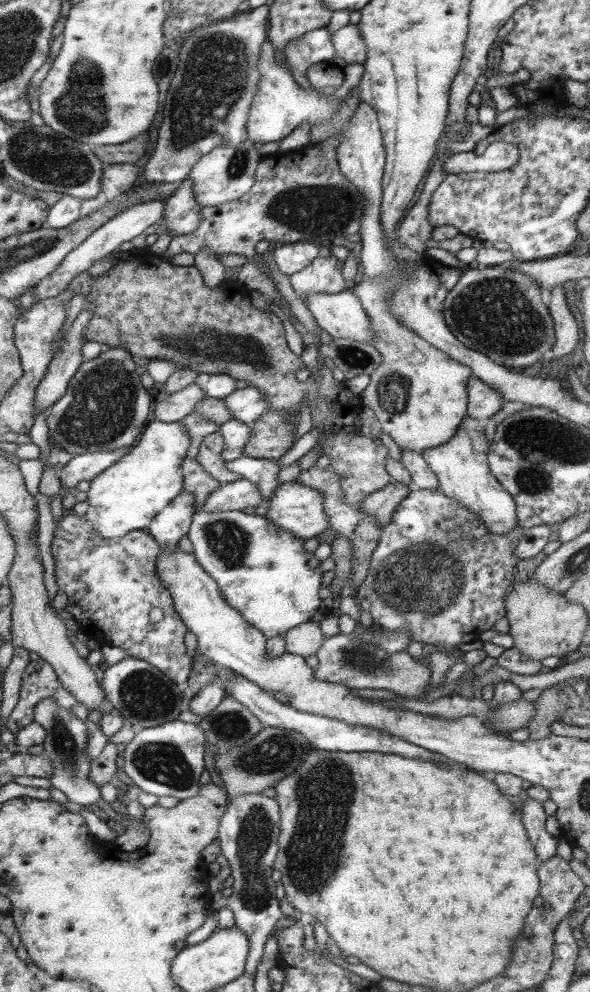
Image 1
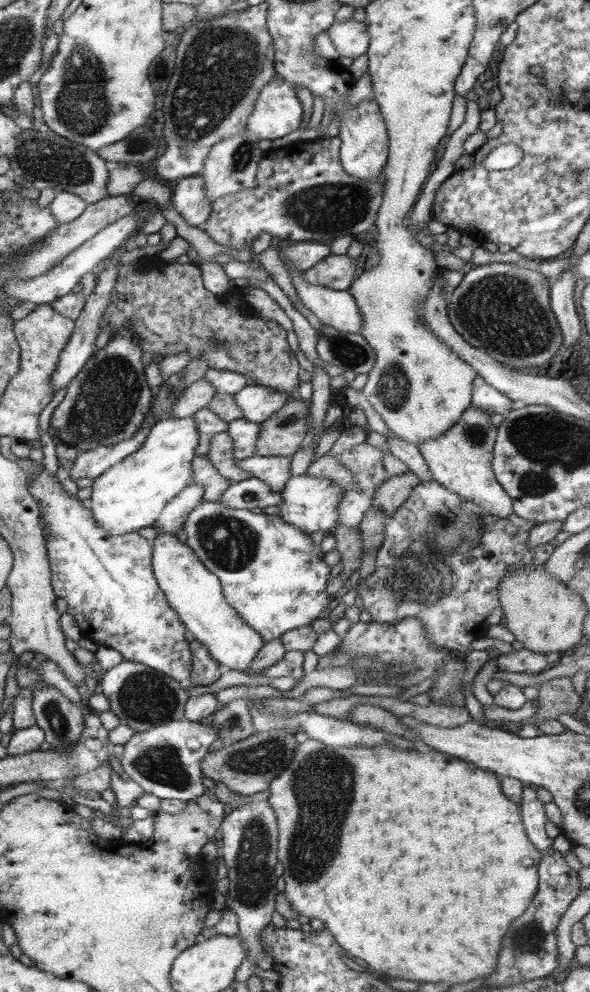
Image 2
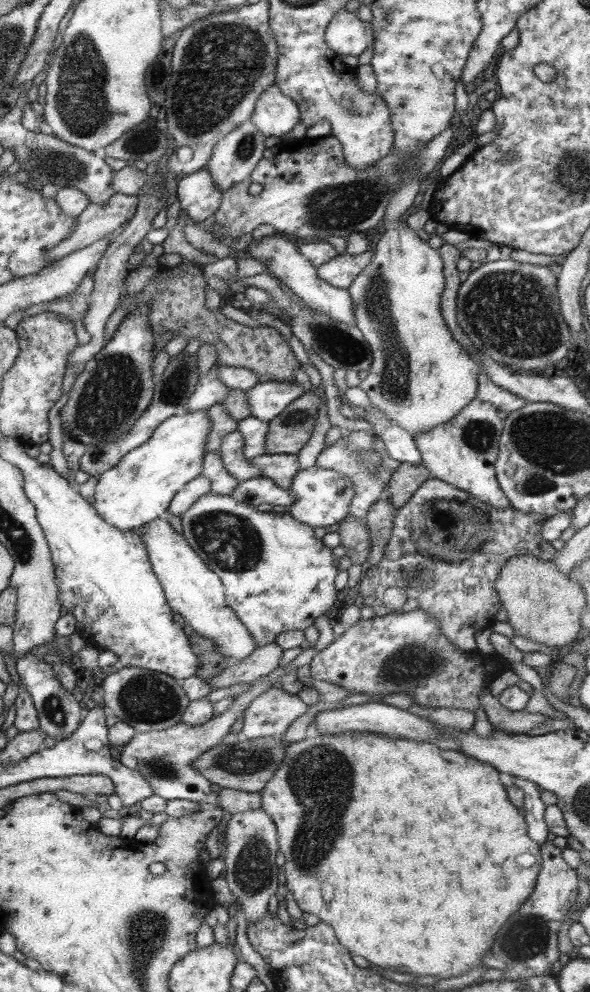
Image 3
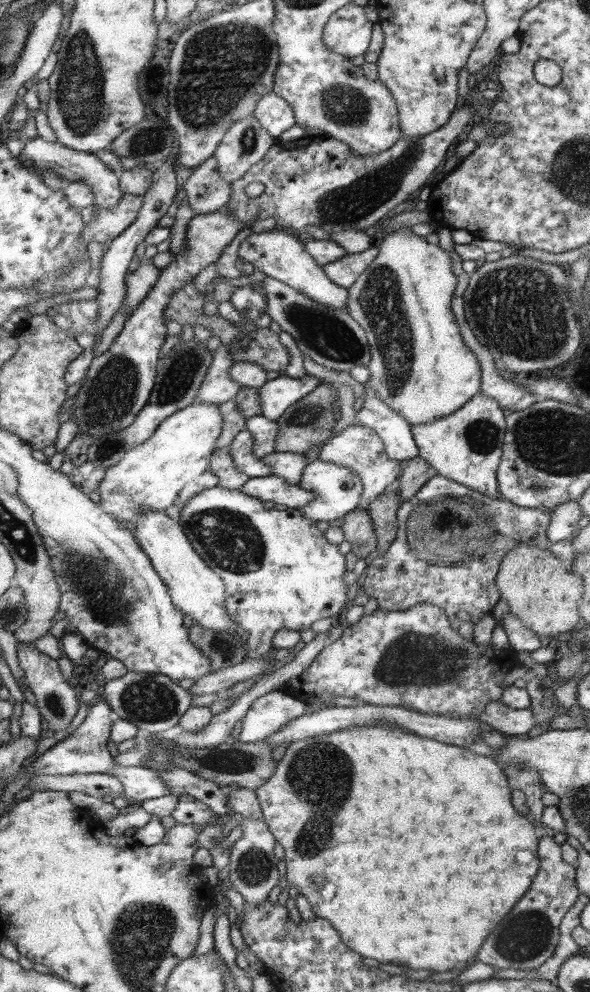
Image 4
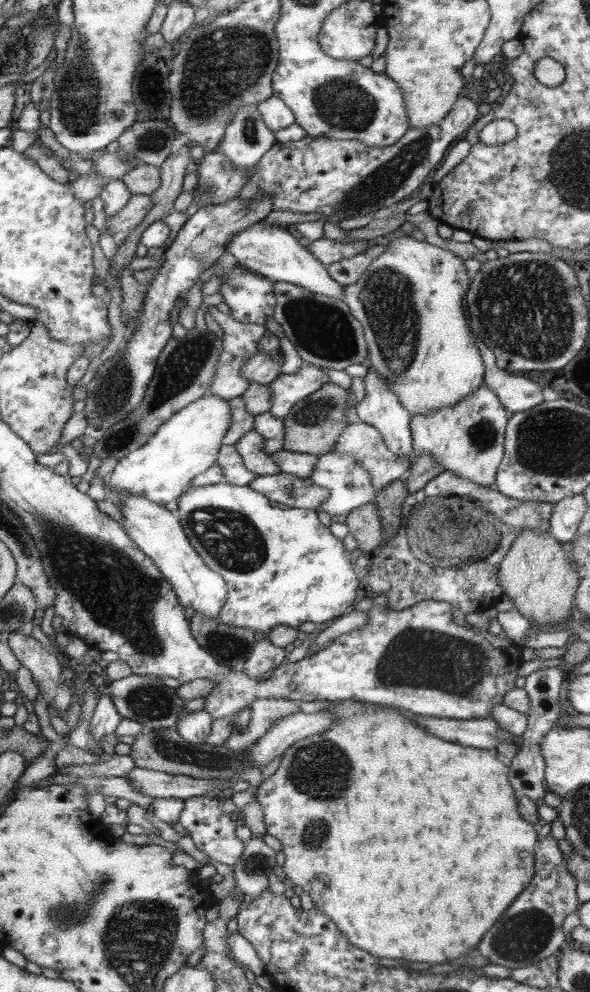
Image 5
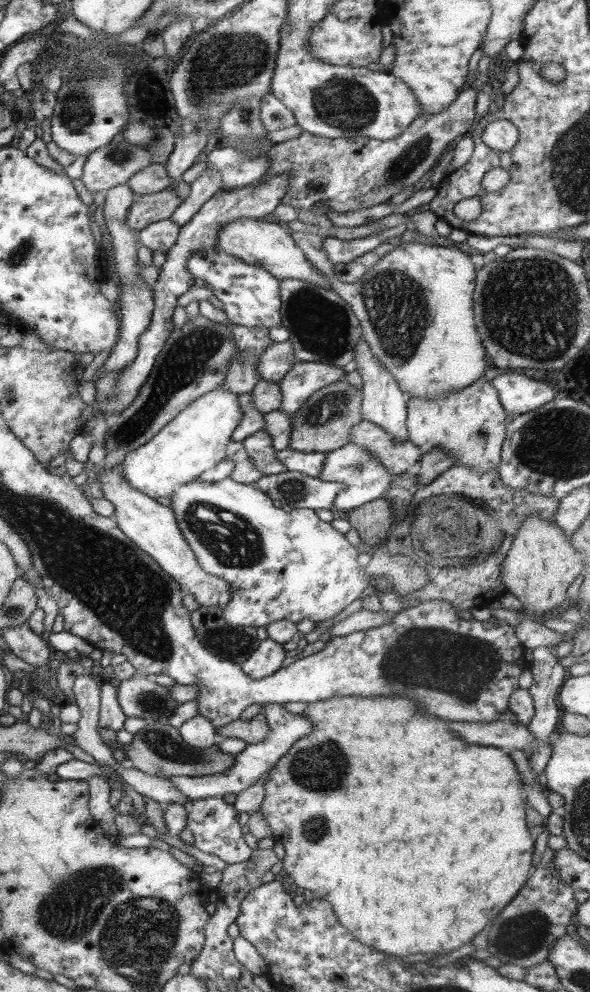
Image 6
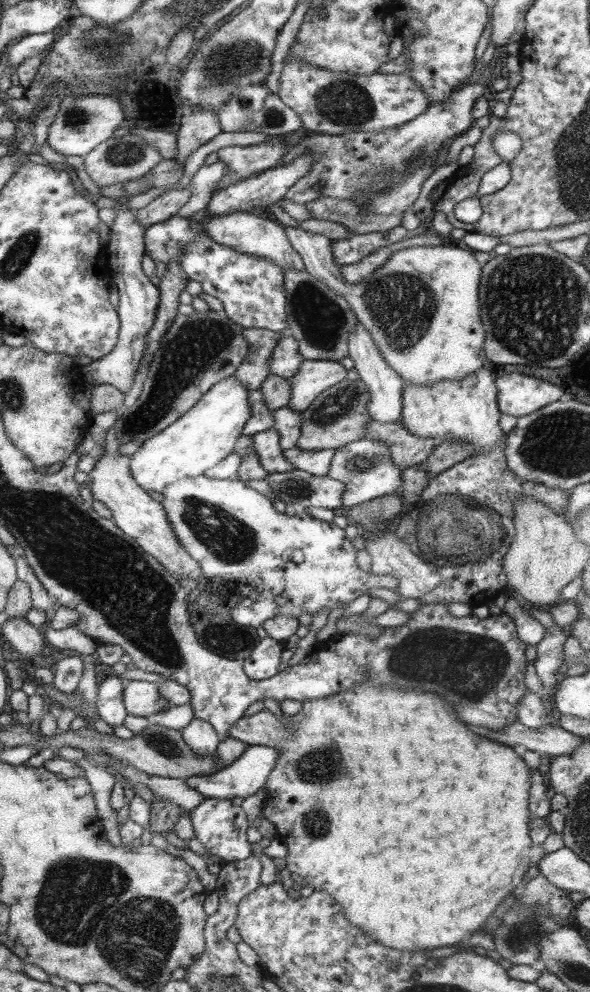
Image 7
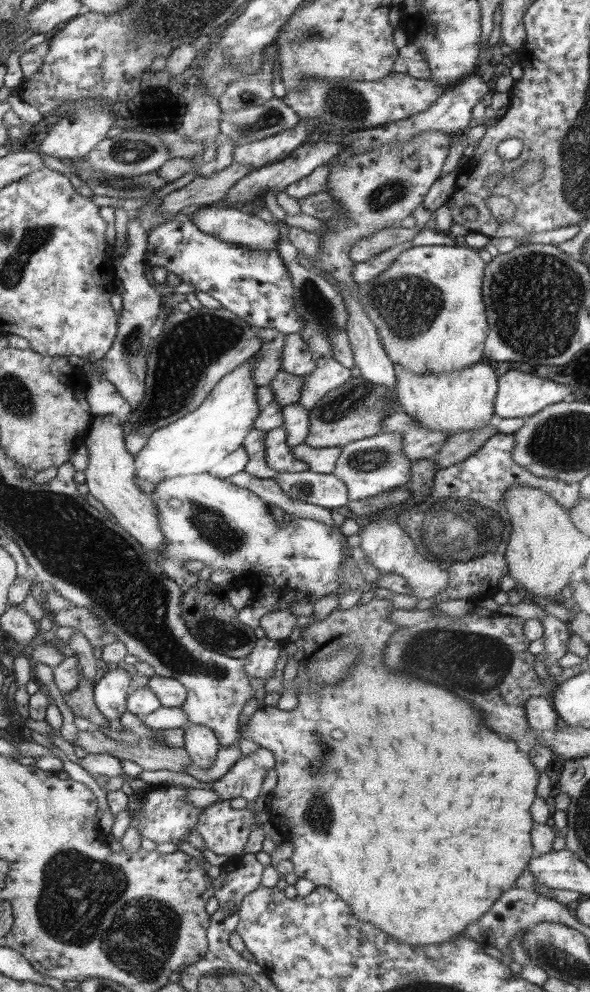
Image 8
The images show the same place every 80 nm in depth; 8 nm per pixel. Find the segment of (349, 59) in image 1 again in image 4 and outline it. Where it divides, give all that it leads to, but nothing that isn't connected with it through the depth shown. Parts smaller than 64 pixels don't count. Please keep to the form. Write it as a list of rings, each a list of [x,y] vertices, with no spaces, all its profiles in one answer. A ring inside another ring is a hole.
[[[352,2],[330,16],[322,40],[332,52],[350,59],[368,50],[372,28],[374,23],[368,19],[366,8]]]

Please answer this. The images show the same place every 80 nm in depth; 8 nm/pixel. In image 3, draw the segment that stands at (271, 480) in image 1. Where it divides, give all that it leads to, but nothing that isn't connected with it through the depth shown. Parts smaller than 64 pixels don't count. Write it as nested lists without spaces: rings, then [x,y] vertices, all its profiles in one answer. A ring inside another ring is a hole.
[[[267,454],[248,460],[255,464],[262,476],[271,478],[274,483],[283,489],[292,486],[293,478],[298,474],[298,458],[294,454]]]

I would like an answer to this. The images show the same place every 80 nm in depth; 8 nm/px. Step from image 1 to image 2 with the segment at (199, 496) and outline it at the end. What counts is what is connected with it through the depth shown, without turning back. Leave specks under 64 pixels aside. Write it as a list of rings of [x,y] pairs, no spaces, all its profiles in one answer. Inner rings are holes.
[[[198,456],[192,461],[193,480],[191,483],[200,485],[204,490],[202,501],[220,501],[226,488],[232,483],[230,479],[224,478],[219,470],[216,470],[212,461],[205,456]]]

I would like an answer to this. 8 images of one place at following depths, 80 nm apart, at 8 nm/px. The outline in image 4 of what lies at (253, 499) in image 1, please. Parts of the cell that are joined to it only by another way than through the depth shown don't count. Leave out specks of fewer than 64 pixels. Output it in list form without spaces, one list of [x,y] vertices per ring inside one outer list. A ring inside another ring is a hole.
[[[274,474],[250,478],[240,489],[245,494],[259,498],[262,502],[272,501],[293,509],[306,506],[317,495],[302,488],[299,484],[292,484],[285,478]]]

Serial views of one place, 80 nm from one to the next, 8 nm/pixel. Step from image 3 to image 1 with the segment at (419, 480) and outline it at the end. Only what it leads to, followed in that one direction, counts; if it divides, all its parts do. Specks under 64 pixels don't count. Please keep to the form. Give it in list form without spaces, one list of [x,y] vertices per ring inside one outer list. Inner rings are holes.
[[[393,480],[384,488],[368,494],[367,498],[360,502],[359,509],[364,516],[372,515],[381,528],[384,528],[392,521],[398,503],[402,502],[410,491],[411,488],[408,485]]]

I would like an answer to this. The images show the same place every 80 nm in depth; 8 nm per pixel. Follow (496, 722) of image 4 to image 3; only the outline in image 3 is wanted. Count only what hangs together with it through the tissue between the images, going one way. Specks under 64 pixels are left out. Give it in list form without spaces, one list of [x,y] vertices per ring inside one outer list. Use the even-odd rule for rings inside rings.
[[[488,689],[480,693],[480,705],[494,728],[508,733],[526,735],[530,730],[546,725],[550,719],[542,714],[509,711]]]

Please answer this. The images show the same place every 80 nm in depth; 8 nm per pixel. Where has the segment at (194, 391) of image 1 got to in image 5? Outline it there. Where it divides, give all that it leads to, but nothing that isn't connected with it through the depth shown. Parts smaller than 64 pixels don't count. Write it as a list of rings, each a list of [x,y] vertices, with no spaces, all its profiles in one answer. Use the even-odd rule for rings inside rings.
[[[208,306],[208,314],[214,321],[220,324],[223,330],[223,347],[221,350],[221,356],[219,356],[219,362],[216,362],[216,370],[213,381],[209,386],[210,394],[219,396],[230,400],[231,398],[240,397],[246,392],[246,389],[250,386],[251,380],[248,380],[245,376],[242,376],[241,366],[247,362],[247,360],[254,356],[258,350],[258,343],[267,331],[263,324],[250,324],[249,322],[238,322],[220,312],[215,306]]]

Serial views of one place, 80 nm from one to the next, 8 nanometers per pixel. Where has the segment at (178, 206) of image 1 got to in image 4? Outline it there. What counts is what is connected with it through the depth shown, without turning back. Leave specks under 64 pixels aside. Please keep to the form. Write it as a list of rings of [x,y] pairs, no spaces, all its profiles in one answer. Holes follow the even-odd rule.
[[[214,154],[200,163],[190,178],[182,184],[186,192],[186,208],[197,214],[212,214],[223,209],[232,197],[232,182],[226,182],[216,170]]]

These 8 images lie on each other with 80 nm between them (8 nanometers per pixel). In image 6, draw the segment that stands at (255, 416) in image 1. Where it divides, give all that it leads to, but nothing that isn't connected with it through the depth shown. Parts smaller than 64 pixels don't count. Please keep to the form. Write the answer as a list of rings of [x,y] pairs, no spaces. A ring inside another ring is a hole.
[[[296,360],[288,374],[278,382],[282,391],[279,409],[286,414],[294,414],[312,394],[339,381],[344,374],[344,369],[333,362]]]

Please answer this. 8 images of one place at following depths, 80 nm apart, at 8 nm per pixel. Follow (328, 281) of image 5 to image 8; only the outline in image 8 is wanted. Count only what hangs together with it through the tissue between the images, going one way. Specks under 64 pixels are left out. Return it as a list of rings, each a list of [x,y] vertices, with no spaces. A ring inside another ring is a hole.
[[[208,205],[208,208],[204,208],[204,210],[198,208],[189,210],[189,216],[196,225],[196,229],[203,231],[205,234],[210,234],[214,238],[222,240],[222,242],[238,244],[240,248],[246,248],[246,250],[272,250],[272,252],[278,252],[278,242],[280,242],[278,226],[251,215],[247,209],[240,211],[236,208]]]

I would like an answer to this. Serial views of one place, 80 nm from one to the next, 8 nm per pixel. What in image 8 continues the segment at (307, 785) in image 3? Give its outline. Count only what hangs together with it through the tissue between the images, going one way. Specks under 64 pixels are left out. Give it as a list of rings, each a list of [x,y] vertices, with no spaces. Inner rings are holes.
[[[373,597],[368,603],[358,603],[347,610],[334,609],[323,620],[310,622],[296,641],[287,640],[280,643],[281,650],[286,652],[289,659],[292,659],[298,650],[304,652],[304,657],[300,658],[299,662],[300,669],[308,669],[312,663],[330,657],[334,652],[348,645],[360,647],[360,656],[356,658],[352,668],[348,669],[348,674],[336,684],[328,684],[326,688],[306,686],[304,690],[298,692],[298,705],[294,710],[264,707],[256,711],[250,721],[238,729],[238,734],[254,739],[261,748],[273,752],[278,777],[276,788],[269,796],[267,811],[269,821],[278,827],[284,842],[294,844],[295,851],[290,860],[295,866],[296,876],[311,880],[317,886],[325,886],[333,890],[350,905],[356,918],[376,926],[384,934],[390,934],[400,942],[408,942],[412,946],[426,946],[448,942],[462,936],[468,924],[476,922],[475,920],[488,912],[505,890],[515,886],[517,878],[528,866],[532,856],[531,830],[535,822],[530,810],[536,799],[540,772],[530,760],[527,750],[521,750],[519,744],[512,739],[503,739],[480,720],[480,710],[472,706],[472,702],[456,696],[444,686],[432,684],[428,680],[420,680],[410,674],[394,674],[384,666],[382,656],[389,640],[397,630],[401,629],[401,626],[391,621],[391,614],[394,611],[390,599]]]

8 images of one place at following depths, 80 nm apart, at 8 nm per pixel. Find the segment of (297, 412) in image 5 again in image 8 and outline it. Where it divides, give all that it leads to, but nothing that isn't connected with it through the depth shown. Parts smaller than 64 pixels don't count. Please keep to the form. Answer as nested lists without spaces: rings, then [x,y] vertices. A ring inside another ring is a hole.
[[[362,375],[351,377],[342,386],[330,390],[309,410],[310,432],[304,443],[316,448],[344,447],[349,442],[376,436],[383,429],[384,419],[395,402],[385,386],[375,385]]]

